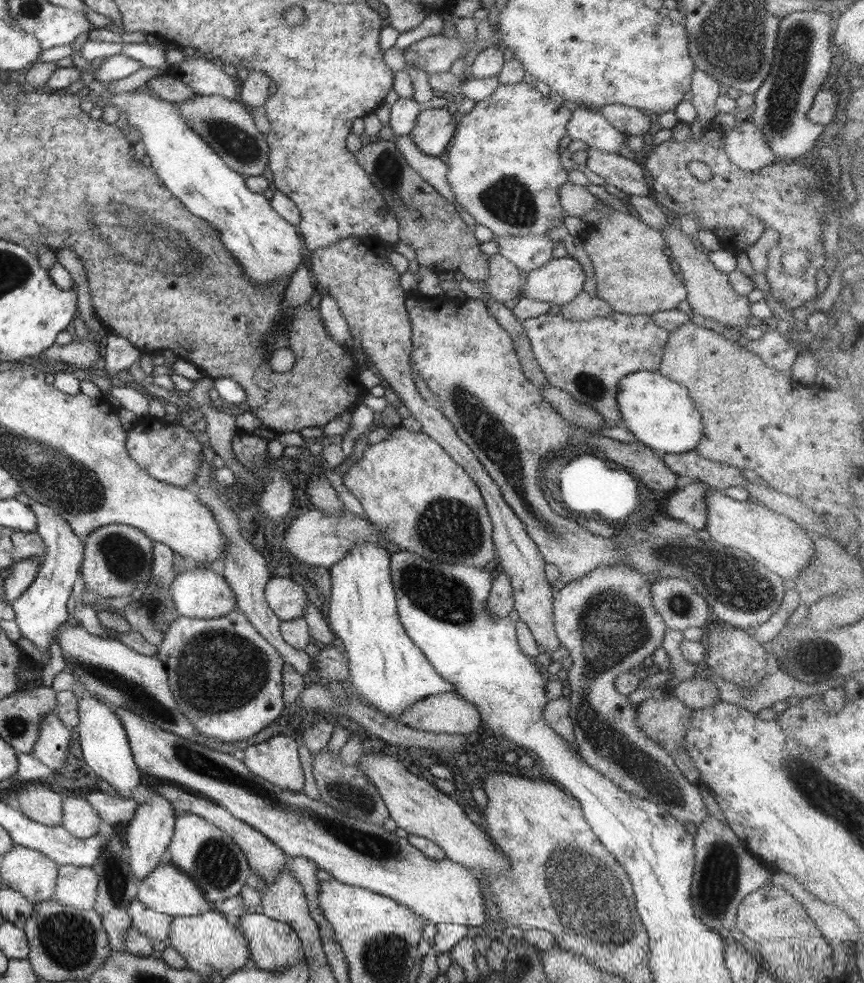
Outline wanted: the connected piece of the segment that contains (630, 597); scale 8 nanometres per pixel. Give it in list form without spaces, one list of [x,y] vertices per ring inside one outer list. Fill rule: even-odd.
[[[609,564],[593,568],[591,572],[574,578],[553,593],[552,598],[553,628],[560,646],[567,650],[572,662],[566,673],[569,684],[568,716],[581,759],[623,792],[659,805],[683,823],[701,824],[708,812],[696,784],[690,784],[679,773],[670,755],[638,729],[635,707],[630,704],[628,697],[619,694],[614,687],[617,676],[640,666],[643,658],[661,647],[667,629],[663,619],[653,608],[649,581],[629,566]]]

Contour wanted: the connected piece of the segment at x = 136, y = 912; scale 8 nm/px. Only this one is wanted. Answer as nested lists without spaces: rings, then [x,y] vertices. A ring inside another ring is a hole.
[[[136,899],[129,903],[125,912],[131,918],[131,928],[145,936],[150,942],[162,942],[168,945],[171,917],[144,908],[143,904]]]

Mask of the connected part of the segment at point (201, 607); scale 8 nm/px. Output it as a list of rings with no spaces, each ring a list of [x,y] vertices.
[[[191,563],[172,580],[169,596],[174,610],[187,618],[199,620],[219,618],[236,609],[234,594],[231,592],[226,580],[221,575],[209,572],[201,565],[194,567],[194,564]]]

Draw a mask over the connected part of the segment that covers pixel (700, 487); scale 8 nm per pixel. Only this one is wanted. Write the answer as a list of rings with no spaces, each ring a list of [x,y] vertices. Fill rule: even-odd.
[[[691,484],[682,490],[677,489],[667,498],[665,512],[675,520],[688,524],[694,531],[703,530],[707,520],[705,500],[709,494],[709,487],[705,484]]]

